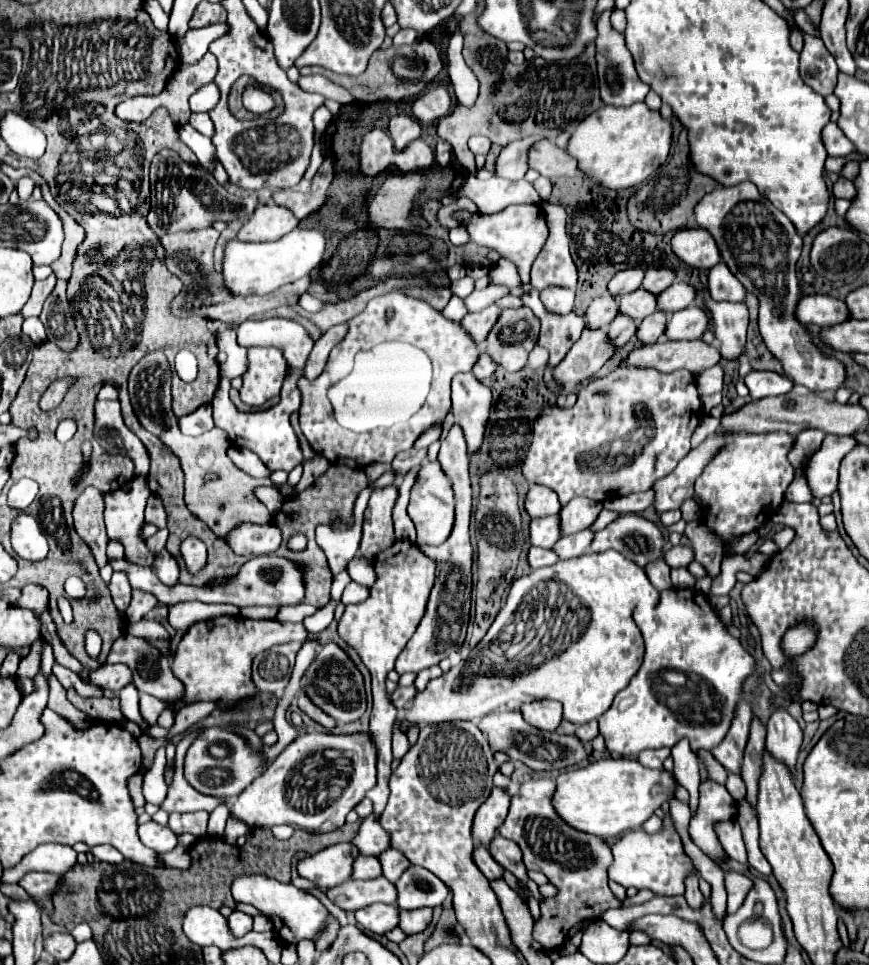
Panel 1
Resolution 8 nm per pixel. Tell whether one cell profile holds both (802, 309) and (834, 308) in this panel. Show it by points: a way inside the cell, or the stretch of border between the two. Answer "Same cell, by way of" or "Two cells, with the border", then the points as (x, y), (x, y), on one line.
Same cell, by way of (818, 308)

